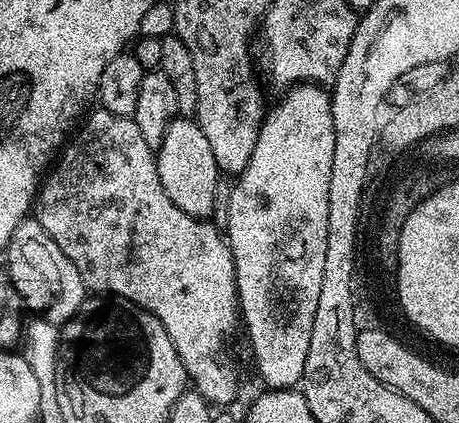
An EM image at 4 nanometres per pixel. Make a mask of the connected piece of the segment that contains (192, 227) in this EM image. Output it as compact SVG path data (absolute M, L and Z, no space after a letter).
M98 107L96 111L90 111L84 117L83 123L80 125L80 128L82 127L81 133L79 133L79 128L76 135L64 145L63 151L56 157L52 167L44 173L37 189L35 218L39 222L39 226L43 226L43 230L47 230L47 234L51 234L51 238L55 238L55 246L59 246L59 250L63 250L63 254L67 254L67 258L71 258L75 270L79 270L86 289L90 293L108 294L129 300L135 306L139 306L143 310L151 312L155 318L159 318L163 330L167 330L171 342L175 342L175 350L183 362L185 375L191 381L192 387L203 399L208 400L210 405L229 404L237 396L237 368L233 365L232 358L229 357L229 344L225 339L236 328L238 331L239 305L237 302L235 262L229 249L228 239L216 223L199 216L183 214L183 210L179 210L179 206L175 206L175 202L171 202L171 198L167 198L167 194L163 190L163 182L159 182L159 170L157 169L157 157L154 149L149 148L147 142L143 142L143 134L139 134L139 126L135 126L131 116L111 114L103 107Z

